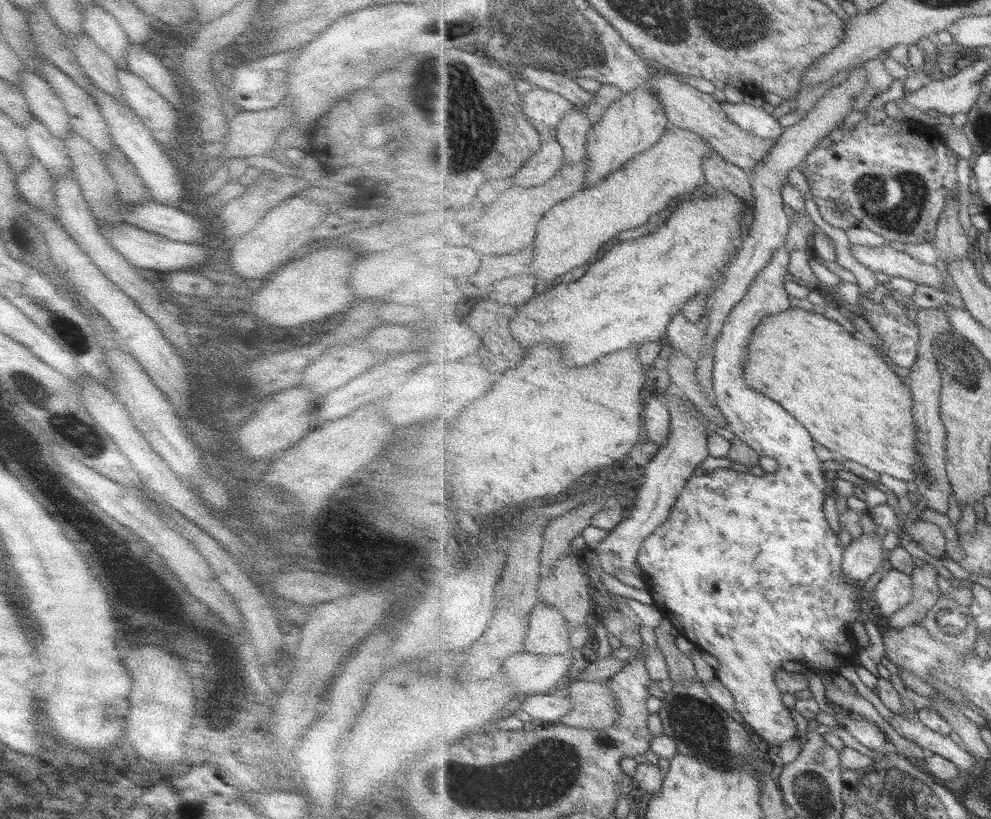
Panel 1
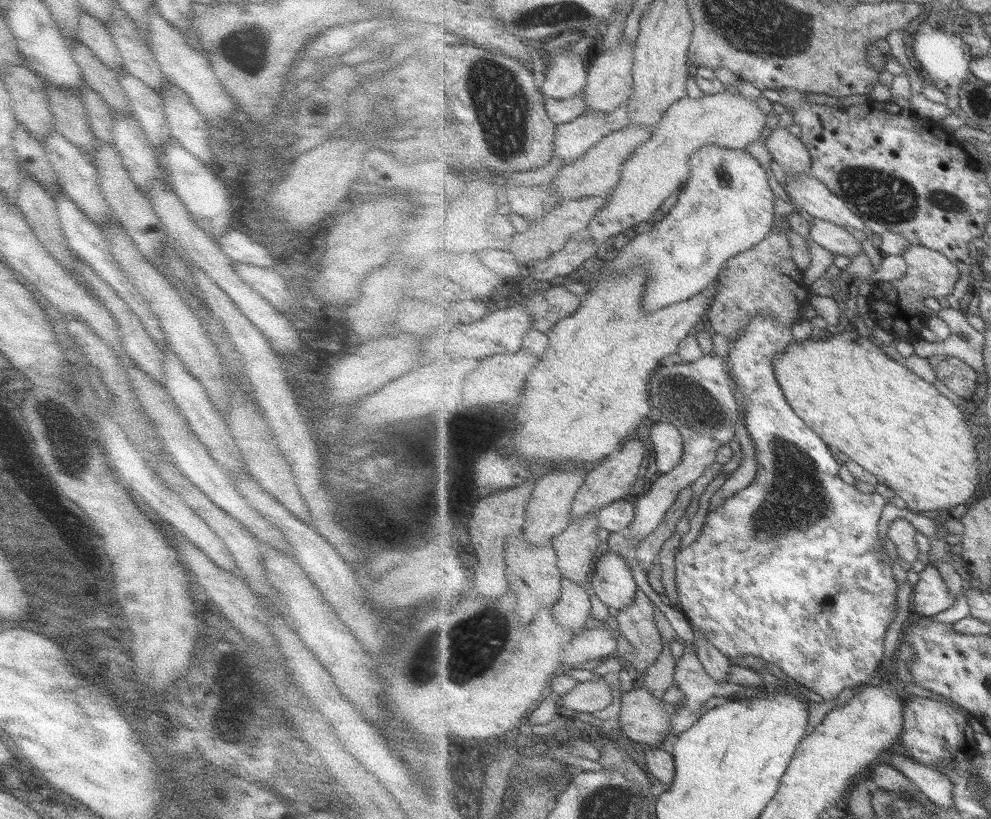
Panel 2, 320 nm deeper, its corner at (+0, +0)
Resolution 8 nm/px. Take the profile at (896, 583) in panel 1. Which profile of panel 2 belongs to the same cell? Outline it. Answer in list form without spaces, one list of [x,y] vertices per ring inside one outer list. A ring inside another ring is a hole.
[[[931,564],[919,573],[919,580],[911,593],[911,610],[922,617],[935,616],[956,604],[940,570]]]

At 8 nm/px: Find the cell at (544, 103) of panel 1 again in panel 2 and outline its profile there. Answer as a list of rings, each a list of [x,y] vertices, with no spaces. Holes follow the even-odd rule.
[[[589,34],[587,40],[579,45],[566,46],[562,53],[548,57],[541,88],[546,97],[563,100],[582,94],[588,81],[589,67],[585,46],[593,38],[593,34]]]

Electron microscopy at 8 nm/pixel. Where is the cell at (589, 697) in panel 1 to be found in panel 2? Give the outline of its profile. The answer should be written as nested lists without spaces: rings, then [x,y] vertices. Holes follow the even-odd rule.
[[[633,688],[621,693],[621,707],[616,718],[618,729],[634,743],[659,747],[666,739],[674,738],[672,718],[678,708],[656,699],[645,688]]]

